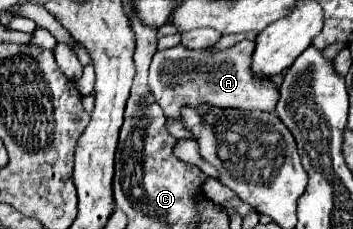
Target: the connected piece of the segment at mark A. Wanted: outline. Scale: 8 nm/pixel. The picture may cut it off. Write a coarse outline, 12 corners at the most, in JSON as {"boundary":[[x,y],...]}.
{"boundary":[[253,41],[157,51],[149,87],[169,119],[183,107],[273,111],[251,73]]}

